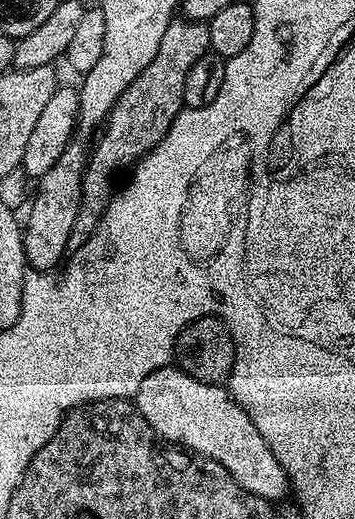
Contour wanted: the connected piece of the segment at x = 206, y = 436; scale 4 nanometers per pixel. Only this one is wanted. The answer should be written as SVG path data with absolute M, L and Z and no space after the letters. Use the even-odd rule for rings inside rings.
M169 366L154 370L144 379L142 386L138 386L134 403L144 421L162 439L226 466L242 490L250 490L250 494L269 502L289 495L286 470L282 470L278 458L266 446L266 438L258 434L258 426L250 422L246 410L233 400L227 387L198 382L198 378L190 378L181 368Z

